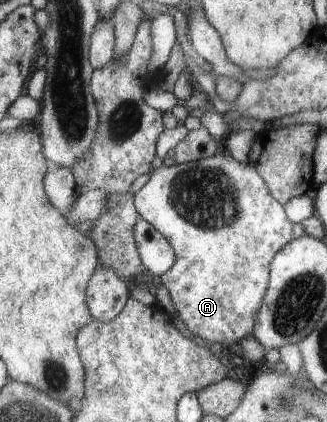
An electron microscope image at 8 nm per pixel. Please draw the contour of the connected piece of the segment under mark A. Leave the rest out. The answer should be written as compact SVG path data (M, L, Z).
M219 149L216 154L195 162L175 163L170 167L159 167L143 187L136 187L135 204L139 208L142 219L148 220L168 239L172 247L175 247L177 253L175 266L160 279L170 293L171 301L179 316L179 322L183 322L187 332L196 336L200 341L207 341L210 344L221 343L224 347L232 345L232 343L240 343L248 336L252 336L255 330L256 317L258 317L260 308L263 306L263 299L271 282L272 262L275 261L276 254L294 239L294 222L291 220L291 216L287 214L285 205L272 195L267 180L264 179L263 175L260 175L259 170L251 163L242 163L226 150Z

